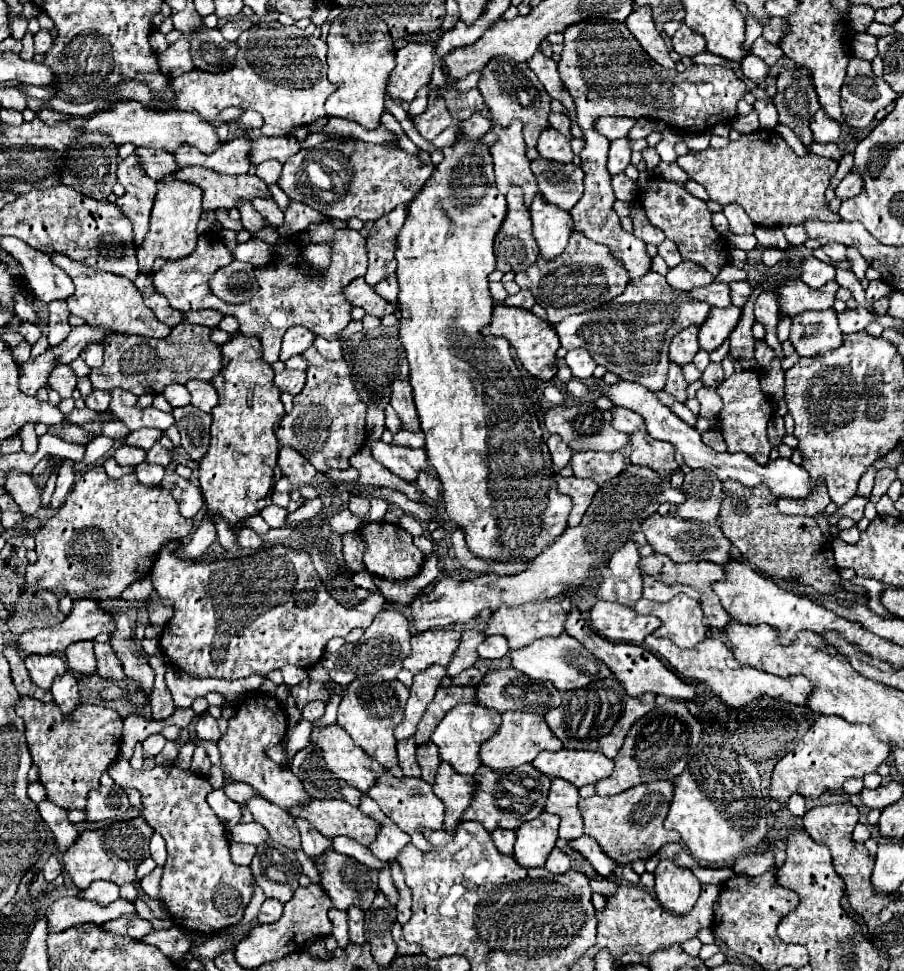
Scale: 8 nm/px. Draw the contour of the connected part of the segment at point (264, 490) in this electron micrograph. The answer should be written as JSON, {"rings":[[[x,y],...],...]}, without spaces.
{"rings":[[[236,333],[228,343],[220,345],[222,369],[212,379],[220,397],[220,405],[212,409],[212,443],[200,461],[200,487],[208,513],[222,513],[226,523],[240,529],[246,517],[258,515],[272,503],[272,487],[282,477],[276,463],[278,439],[274,427],[286,415],[280,401],[280,389],[274,385],[274,369],[262,359],[262,343],[258,337]]]}

